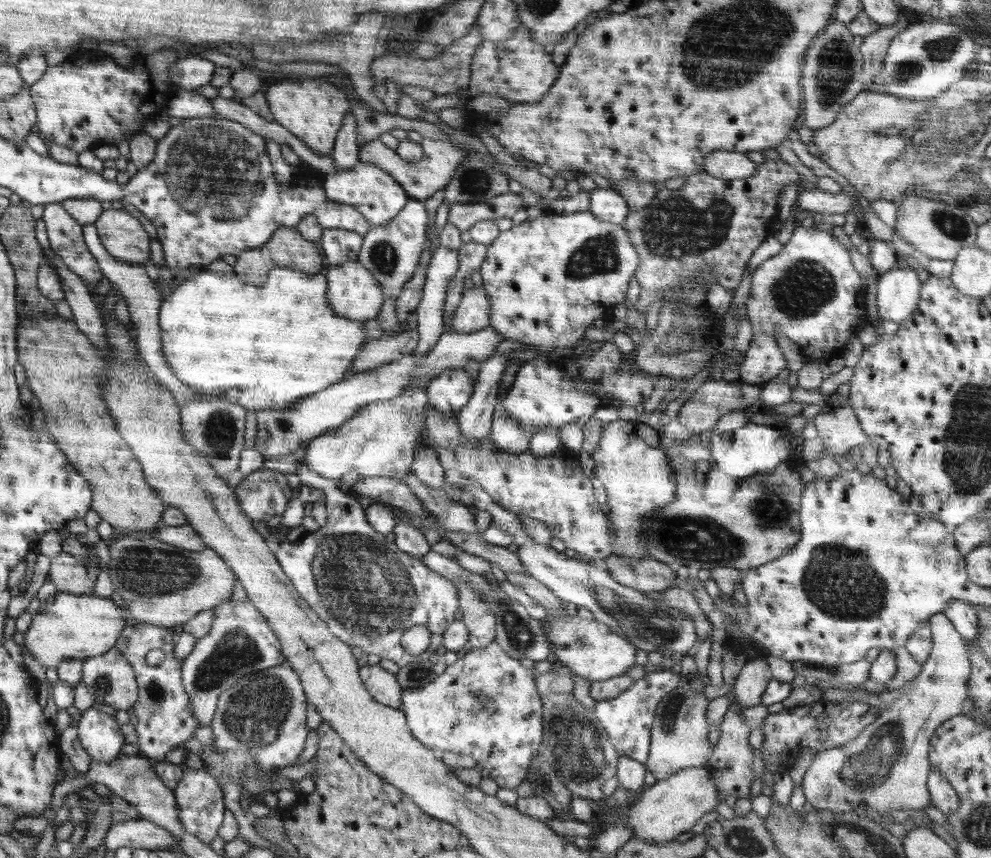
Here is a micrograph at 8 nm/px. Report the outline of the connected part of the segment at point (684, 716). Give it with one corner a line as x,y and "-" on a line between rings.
682,680
658,703
655,719
651,728
649,755
645,760
645,768
658,780
664,780
685,768
704,767
712,748
708,741
707,725
708,706
712,704
704,695
704,691
692,691
689,680

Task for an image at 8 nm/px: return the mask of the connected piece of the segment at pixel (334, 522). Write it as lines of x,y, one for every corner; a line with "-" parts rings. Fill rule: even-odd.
288,458
278,461
281,467
289,468
298,475
301,485
319,489
323,492
326,502
327,520
317,531
306,533
301,540
286,541
276,547
277,561
281,569
292,580
293,585
302,598
330,626
339,639
352,648
360,647
368,654
377,654
380,658
393,660
398,666
406,666
415,662
428,661
434,652
442,652
441,642
448,624
455,620
455,614
460,607
460,594
456,584
430,570
418,557
410,556
392,542
384,540
384,534
374,530
368,524
368,516
356,498
342,492
337,487
337,481
324,478
322,475
308,469
304,460
-
423,624
431,630
431,643
422,654
408,654
400,644
402,633
412,626

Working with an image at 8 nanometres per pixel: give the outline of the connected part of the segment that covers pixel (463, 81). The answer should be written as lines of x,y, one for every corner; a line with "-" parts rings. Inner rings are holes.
474,24
468,34
456,39
438,57
421,59
420,57
415,58
410,53
377,54
372,61
370,74
372,74
374,84
385,85
386,82
392,82
400,88
402,86
420,86
434,91
437,95
460,92
469,89
472,59
482,41
484,41
483,36
480,36
479,28
477,24

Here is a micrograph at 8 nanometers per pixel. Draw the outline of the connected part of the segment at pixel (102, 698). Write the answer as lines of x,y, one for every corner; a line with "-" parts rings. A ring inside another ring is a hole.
115,646
108,653
83,660
81,682
95,695
96,703
128,711
140,696
132,665

